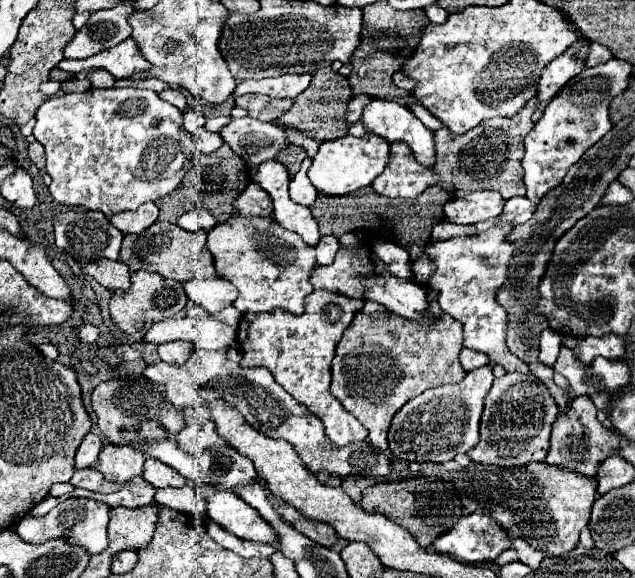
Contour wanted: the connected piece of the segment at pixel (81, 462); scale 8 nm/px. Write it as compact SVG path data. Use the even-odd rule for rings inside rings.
M88 433L82 439L82 443L80 443L78 451L76 451L76 467L78 469L92 467L96 463L96 459L98 459L100 449L102 449L102 439L98 435L94 435L94 433Z

